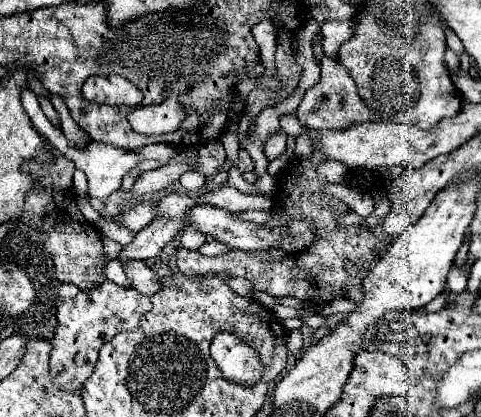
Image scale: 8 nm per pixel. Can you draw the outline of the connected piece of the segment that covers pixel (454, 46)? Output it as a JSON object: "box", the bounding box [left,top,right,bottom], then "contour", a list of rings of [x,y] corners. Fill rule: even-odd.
{"box":[445,26,465,55],"contour":[[[448,26],[445,31],[446,41],[449,48],[451,48],[457,55],[465,53],[465,48],[457,35]]]}

